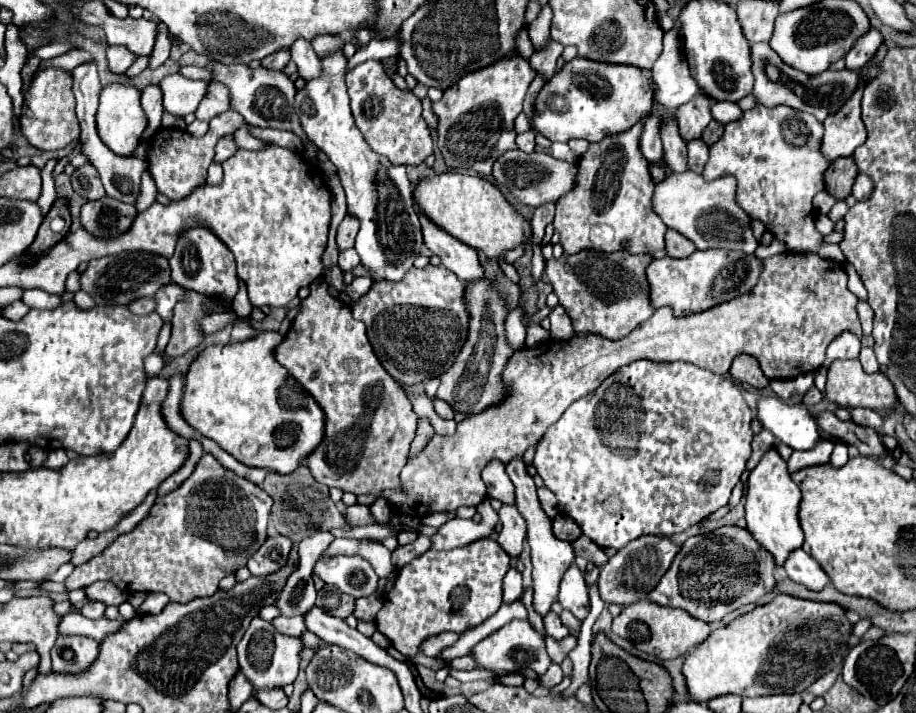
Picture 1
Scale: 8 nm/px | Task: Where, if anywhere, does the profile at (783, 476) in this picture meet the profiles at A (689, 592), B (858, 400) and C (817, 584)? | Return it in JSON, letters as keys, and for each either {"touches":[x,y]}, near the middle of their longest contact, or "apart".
{"A":{"touches":[762,546]},"B":"apart","C":{"touches":[788,557]}}

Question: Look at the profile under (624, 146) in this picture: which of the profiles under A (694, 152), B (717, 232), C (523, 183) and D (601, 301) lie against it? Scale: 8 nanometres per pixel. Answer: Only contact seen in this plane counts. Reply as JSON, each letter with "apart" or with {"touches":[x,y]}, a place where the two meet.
{"A":"apart","B":{"touches":[655,211]},"C":{"touches":[574,186]},"D":{"touches":[607,253]}}

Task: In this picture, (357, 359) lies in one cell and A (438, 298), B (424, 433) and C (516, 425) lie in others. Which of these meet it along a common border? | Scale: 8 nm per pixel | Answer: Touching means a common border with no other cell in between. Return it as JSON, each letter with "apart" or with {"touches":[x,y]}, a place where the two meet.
{"A":{"touches":[372,346]},"B":{"touches":[414,437]},"C":{"touches":[398,478]}}

